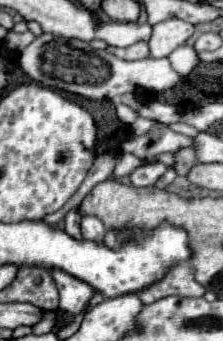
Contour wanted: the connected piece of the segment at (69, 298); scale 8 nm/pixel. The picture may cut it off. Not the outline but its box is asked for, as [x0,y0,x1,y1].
[48,268,94,314]

